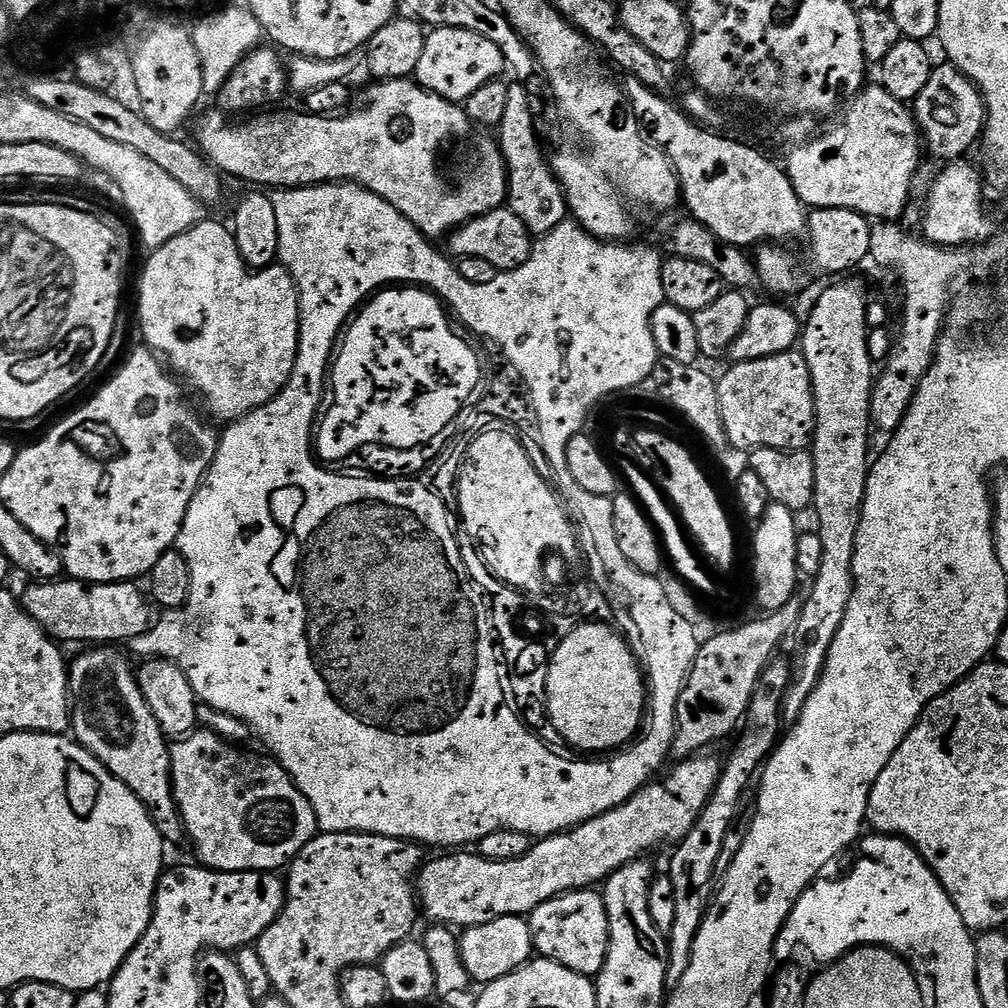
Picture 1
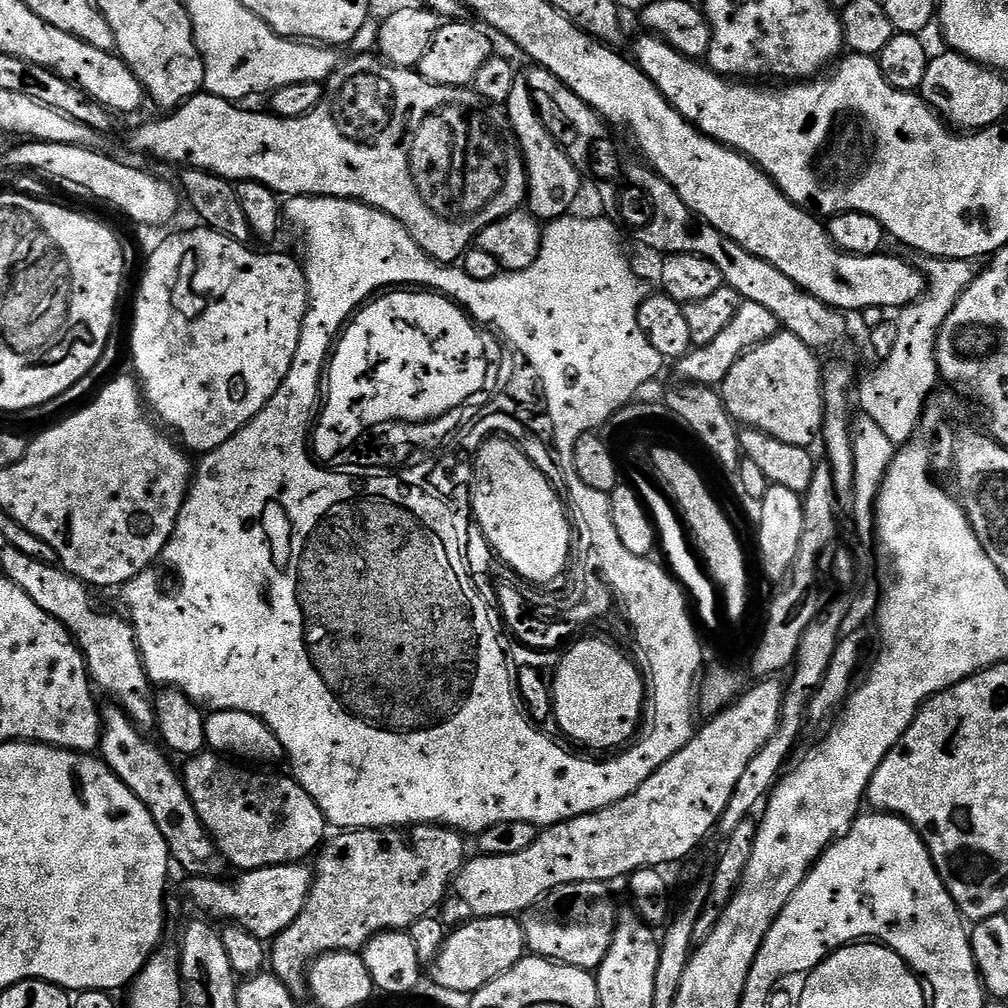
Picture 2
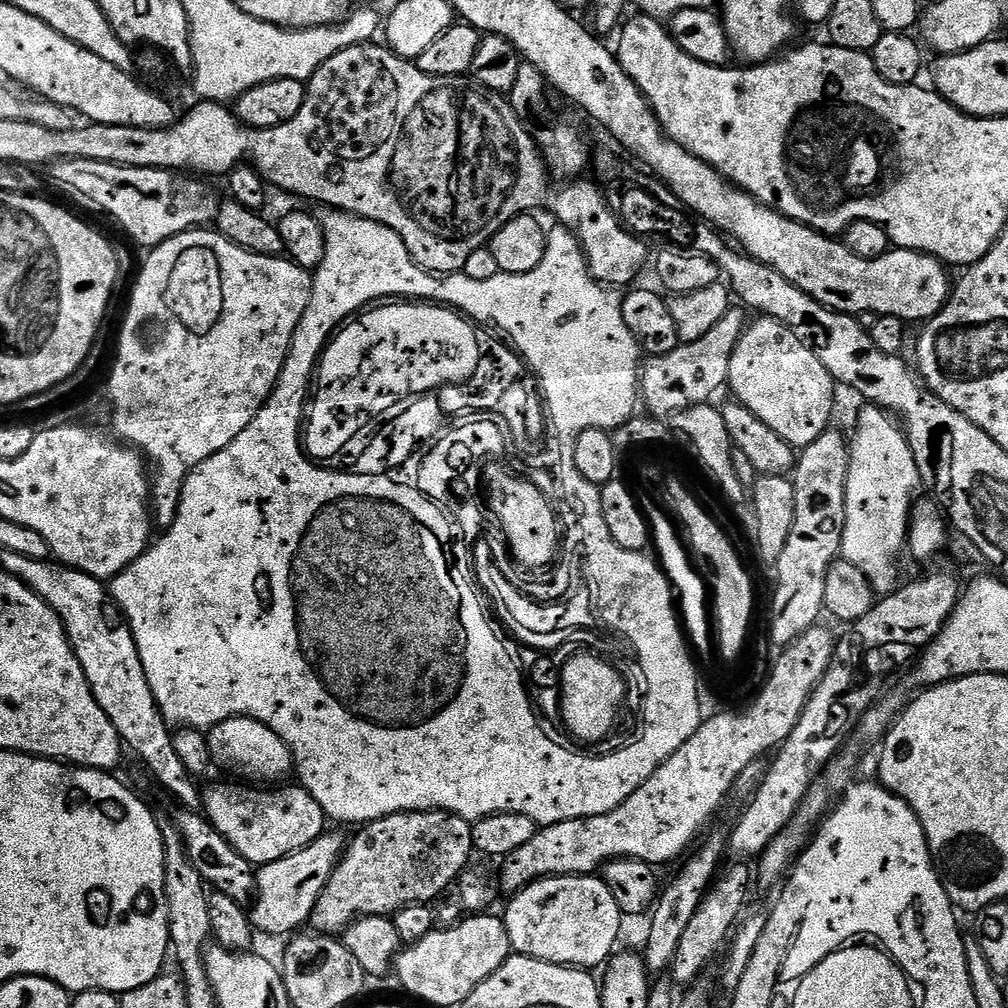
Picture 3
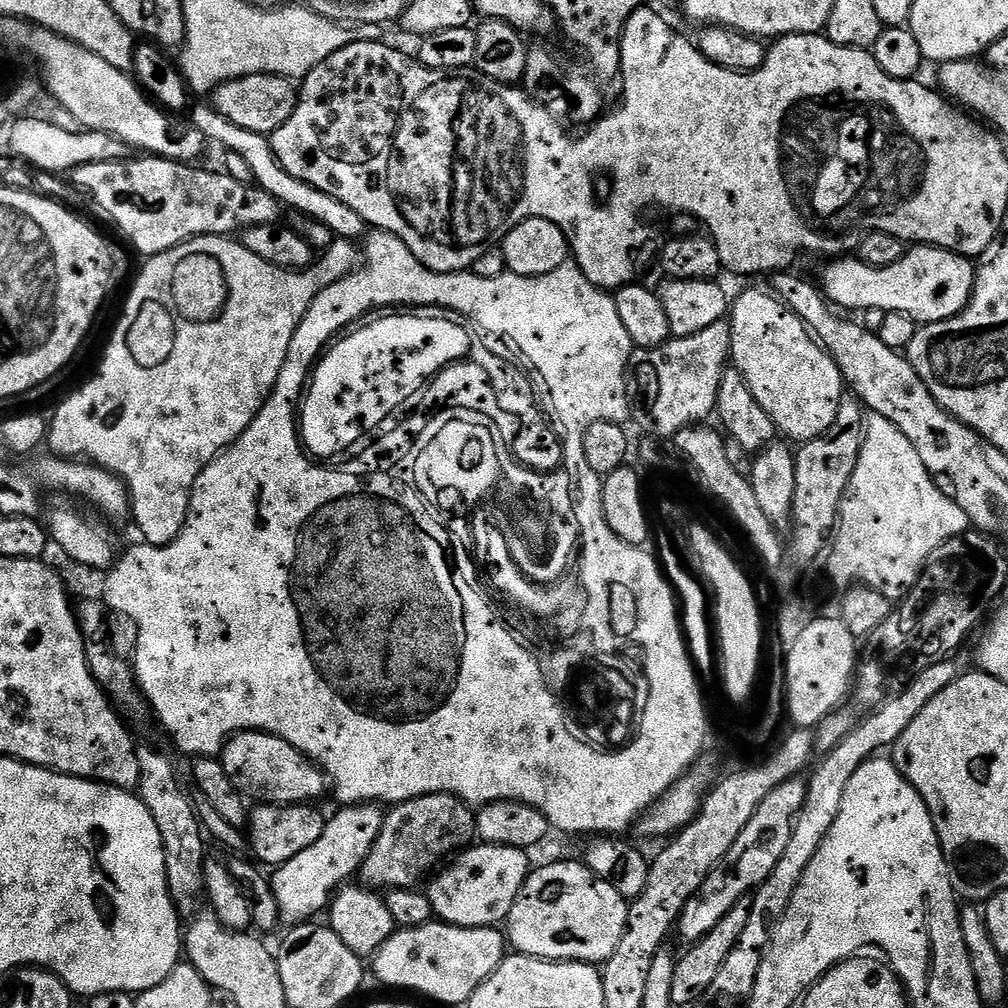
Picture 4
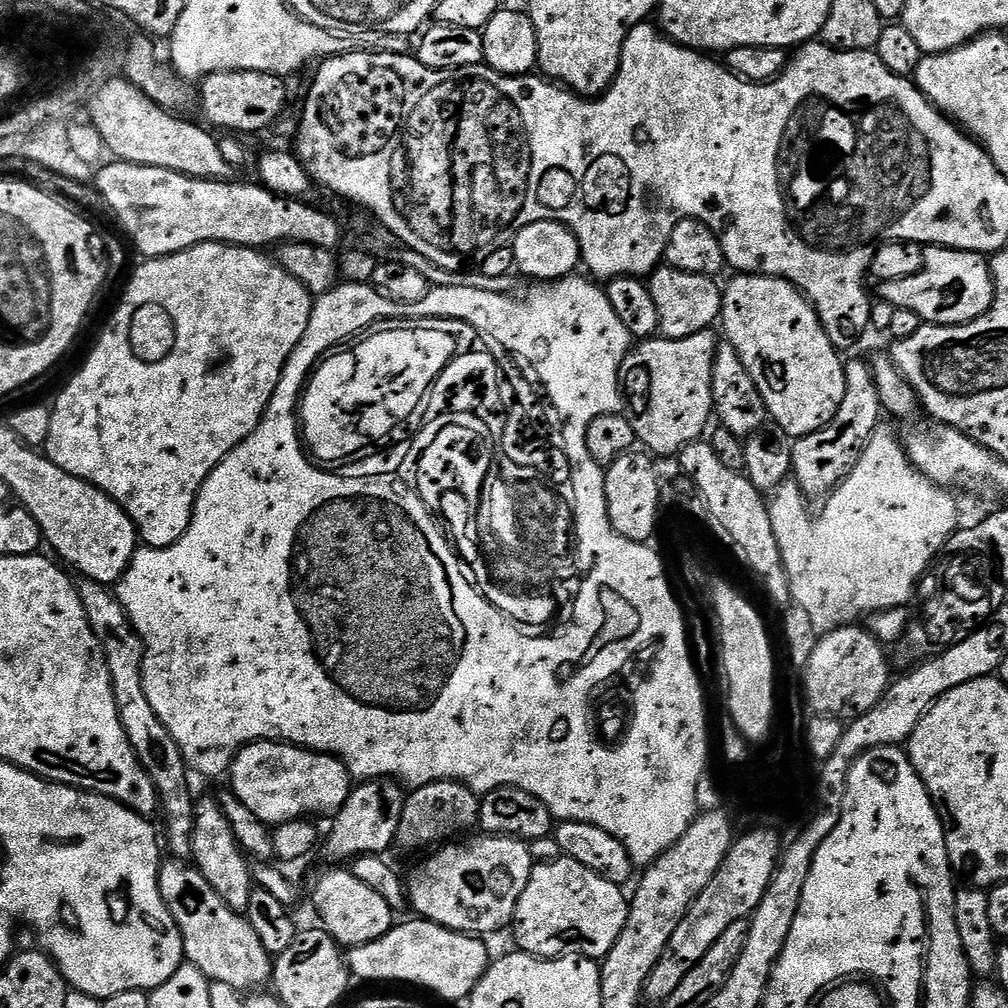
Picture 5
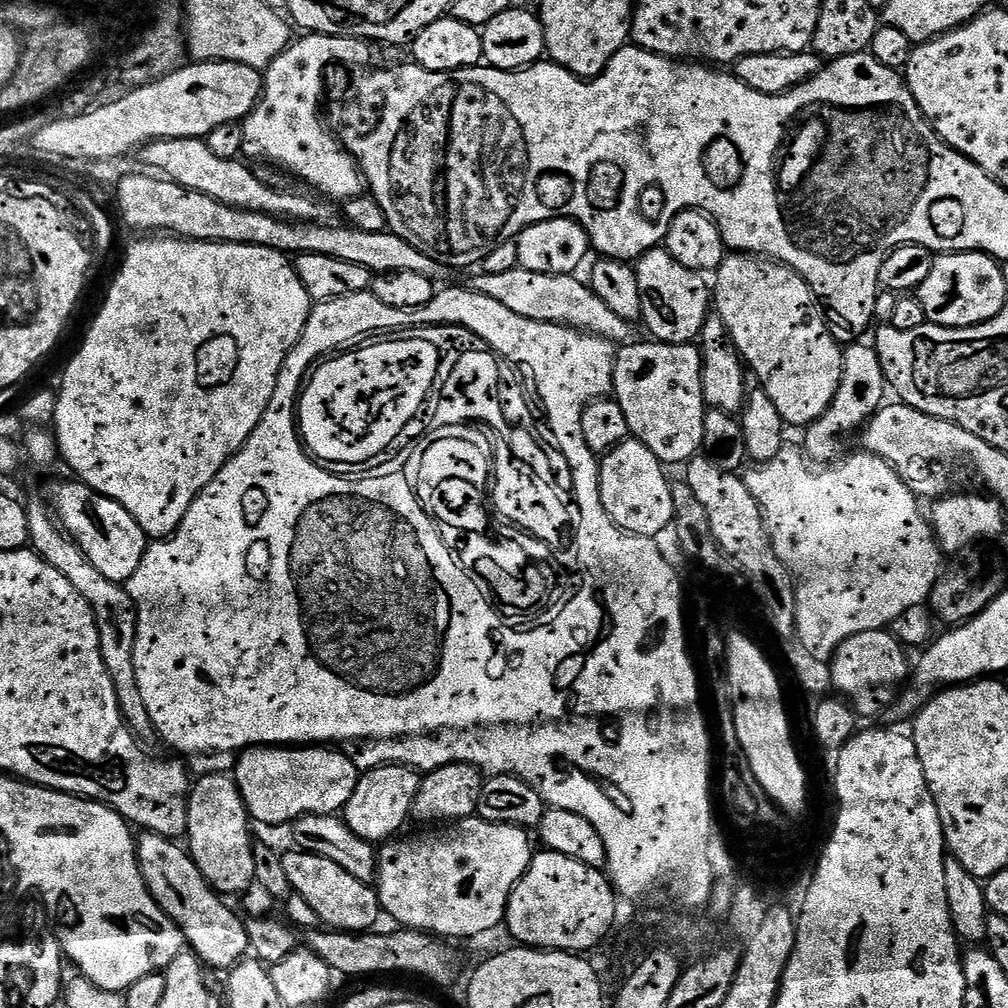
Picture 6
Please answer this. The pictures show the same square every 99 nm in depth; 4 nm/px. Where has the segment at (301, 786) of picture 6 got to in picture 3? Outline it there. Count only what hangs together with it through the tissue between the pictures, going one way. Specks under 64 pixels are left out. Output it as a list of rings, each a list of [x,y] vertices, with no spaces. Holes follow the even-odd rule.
[[[235,716],[218,722],[213,728],[207,729],[208,745],[212,755],[213,765],[224,772],[229,772],[229,777],[240,782],[247,782],[252,786],[276,786],[294,772],[292,752],[270,726],[258,722],[249,716]]]

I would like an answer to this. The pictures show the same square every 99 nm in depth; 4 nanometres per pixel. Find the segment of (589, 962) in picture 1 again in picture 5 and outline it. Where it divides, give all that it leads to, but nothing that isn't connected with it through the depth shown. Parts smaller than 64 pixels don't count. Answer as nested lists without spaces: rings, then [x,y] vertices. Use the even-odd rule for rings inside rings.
[[[555,858],[545,864],[537,863],[529,876],[529,884],[522,891],[512,916],[510,931],[516,935],[515,947],[519,951],[537,958],[559,958],[562,956],[586,956],[599,961],[618,942],[622,926],[626,926],[629,897],[625,889],[614,882],[606,882],[594,870],[582,866],[582,862],[567,858]]]

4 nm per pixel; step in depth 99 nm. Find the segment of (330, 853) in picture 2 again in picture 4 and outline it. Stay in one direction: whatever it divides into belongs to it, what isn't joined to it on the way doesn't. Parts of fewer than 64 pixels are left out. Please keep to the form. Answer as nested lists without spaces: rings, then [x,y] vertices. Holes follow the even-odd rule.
[[[430,794],[419,796],[413,800],[403,800],[401,804],[387,809],[382,830],[370,850],[366,854],[366,862],[360,867],[358,880],[361,885],[372,890],[395,890],[397,888],[415,889],[416,884],[443,856],[451,857],[461,850],[467,849],[477,839],[476,812],[467,804],[450,794]]]

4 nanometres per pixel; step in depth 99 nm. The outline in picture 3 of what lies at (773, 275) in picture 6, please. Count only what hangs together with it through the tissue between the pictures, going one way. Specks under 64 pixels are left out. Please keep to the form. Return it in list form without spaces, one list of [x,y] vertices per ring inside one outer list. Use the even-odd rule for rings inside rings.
[[[772,316],[753,319],[730,358],[727,387],[736,395],[735,403],[746,406],[774,434],[802,450],[829,431],[838,385],[822,366],[816,348],[807,348],[796,336],[799,335],[793,329]]]

